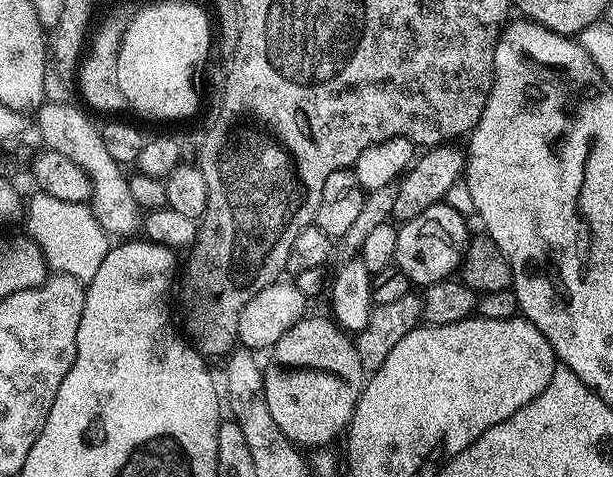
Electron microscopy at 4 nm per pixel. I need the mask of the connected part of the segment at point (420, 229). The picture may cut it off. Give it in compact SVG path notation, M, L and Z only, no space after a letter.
M440 203L427 208L421 215L404 222L398 228L395 243L396 264L414 285L428 287L452 278L461 268L465 246L471 240L471 232L465 226L466 214L455 212L447 204Z

